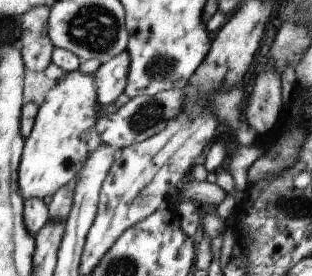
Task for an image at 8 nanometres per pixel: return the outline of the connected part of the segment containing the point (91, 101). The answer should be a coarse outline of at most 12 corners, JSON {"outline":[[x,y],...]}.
{"outline":[[91,74],[40,105],[18,167],[24,199],[53,196],[103,143]]}

